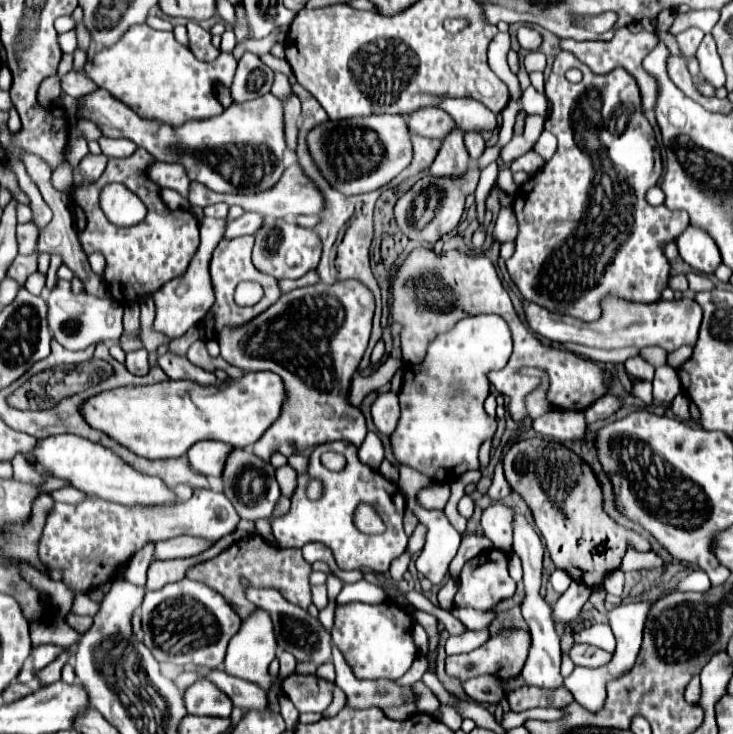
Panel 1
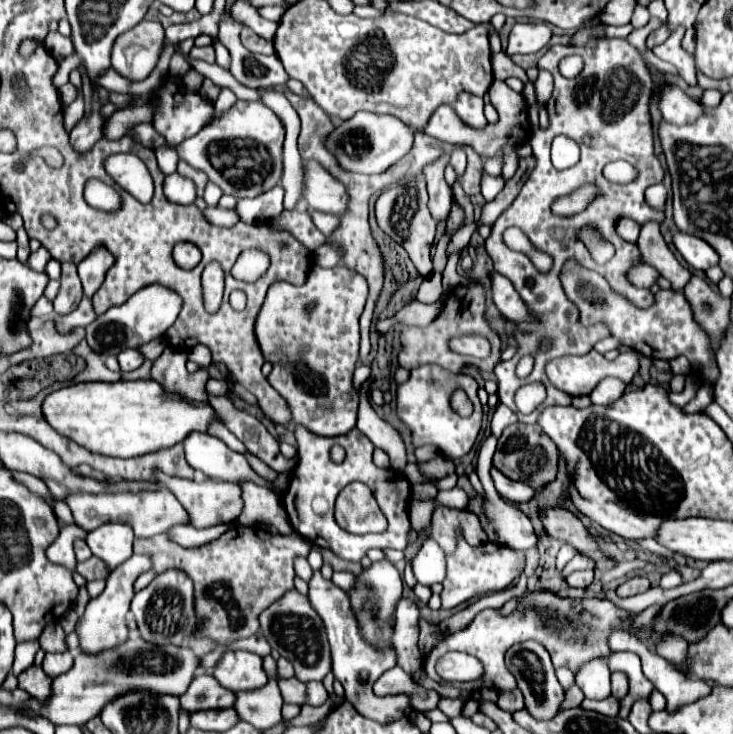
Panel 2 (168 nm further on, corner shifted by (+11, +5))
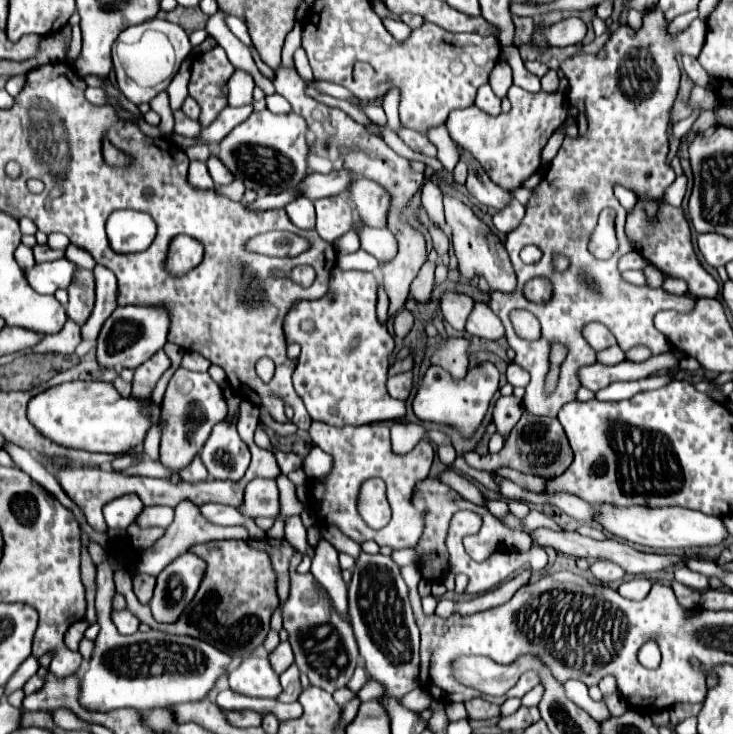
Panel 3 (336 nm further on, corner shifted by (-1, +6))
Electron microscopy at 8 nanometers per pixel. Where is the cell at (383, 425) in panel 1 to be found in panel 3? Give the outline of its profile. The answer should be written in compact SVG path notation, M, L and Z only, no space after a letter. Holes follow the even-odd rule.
M400 373L400 375L394 375L388 379L386 383L386 389L388 389L388 395L394 397L394 399L406 399L410 395L410 389L412 389L412 373Z

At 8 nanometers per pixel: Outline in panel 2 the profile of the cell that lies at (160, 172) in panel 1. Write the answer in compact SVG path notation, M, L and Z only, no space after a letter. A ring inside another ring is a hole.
M160 146L160 148L156 150L156 158L158 158L158 166L160 166L160 170L164 170L164 174L172 174L172 172L176 172L178 154L176 154L174 148Z

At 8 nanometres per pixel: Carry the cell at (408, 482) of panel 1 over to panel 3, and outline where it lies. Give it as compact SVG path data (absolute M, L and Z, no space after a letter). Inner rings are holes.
M524 411L524 415L520 417L520 421L516 423L516 427L512 429L508 441L504 443L500 453L494 455L478 455L478 453L464 453L464 459L470 467L480 469L480 471L496 471L500 467L510 467L516 469L520 473L526 475L540 475L544 479L552 479L556 475L562 475L570 463L572 463L572 449L568 445L566 433L562 429L562 425L558 423L558 419L550 419L550 417L534 417L528 411Z

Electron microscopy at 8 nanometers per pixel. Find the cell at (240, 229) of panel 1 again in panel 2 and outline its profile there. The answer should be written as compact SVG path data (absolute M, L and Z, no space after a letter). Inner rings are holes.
M276 186L256 198L242 198L238 200L238 214L242 222L266 222L272 218L278 218L282 212L282 198L284 198L284 188Z

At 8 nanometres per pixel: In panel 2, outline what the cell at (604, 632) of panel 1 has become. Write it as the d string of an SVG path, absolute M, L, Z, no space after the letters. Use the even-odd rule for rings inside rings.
M614 632L610 638L610 648L614 652L630 650L640 656L642 672L654 684L654 688L664 694L668 712L676 712L680 706L696 702L698 698L710 694L710 686L704 680L692 680L680 674L676 668L670 666L668 660L650 652L648 646L644 646L642 642L636 642L636 638L632 638L630 634Z

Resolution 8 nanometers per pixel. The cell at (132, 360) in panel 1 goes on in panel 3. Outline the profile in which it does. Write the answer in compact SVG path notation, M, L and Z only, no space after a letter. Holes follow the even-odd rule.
M164 351L154 353L154 357L150 357L148 361L144 361L144 365L134 369L134 387L132 393L136 393L136 397L146 397L152 393L156 381L160 379L160 375L170 367L170 359L166 357Z

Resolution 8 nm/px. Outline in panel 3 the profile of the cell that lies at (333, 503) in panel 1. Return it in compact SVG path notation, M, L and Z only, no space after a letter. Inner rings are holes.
M312 421L308 433L314 445L318 445L322 451L332 455L332 471L324 477L314 479L314 487L316 483L322 483L320 491L312 489L314 497L318 499L318 507L314 507L316 521L320 525L334 525L356 543L364 543L372 539L380 547L390 545L392 549L418 545L420 541L418 537L424 529L422 527L424 519L420 517L420 513L416 513L416 507L412 505L412 493L416 483L428 477L432 459L434 459L432 445L422 439L410 453L394 455L390 449L390 429L380 423L360 425L360 427L330 427L320 421ZM370 477L384 479L388 503L392 507L392 521L380 531L368 529L360 519L360 515L356 513L356 497L358 497L360 485L364 483L364 479L370 479Z

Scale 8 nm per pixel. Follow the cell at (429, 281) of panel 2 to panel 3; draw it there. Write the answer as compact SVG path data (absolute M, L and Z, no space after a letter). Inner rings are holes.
M444 291L442 299L440 299L442 315L444 315L446 323L456 331L464 331L464 323L466 323L466 317L468 317L472 305L474 305L472 297L464 295L464 293L456 293L456 291Z

